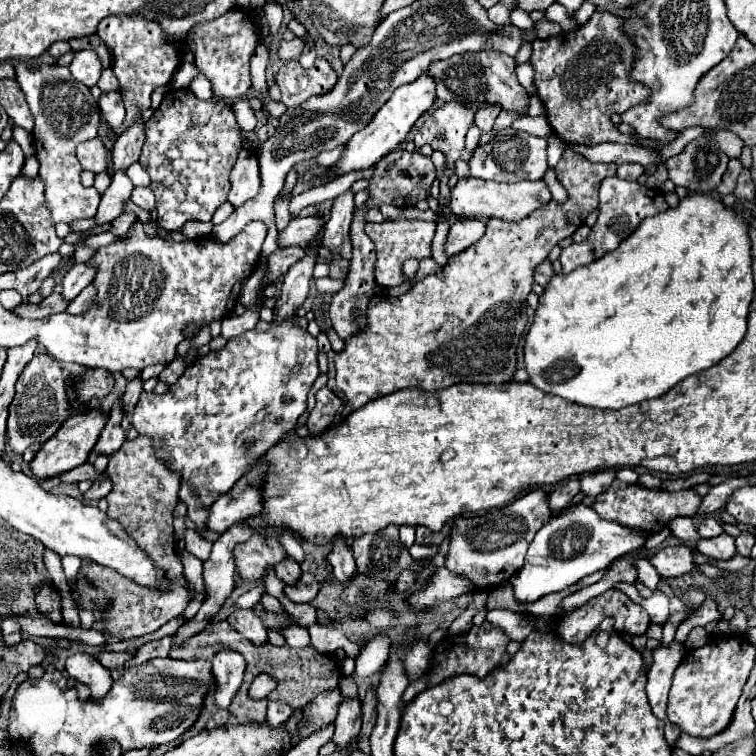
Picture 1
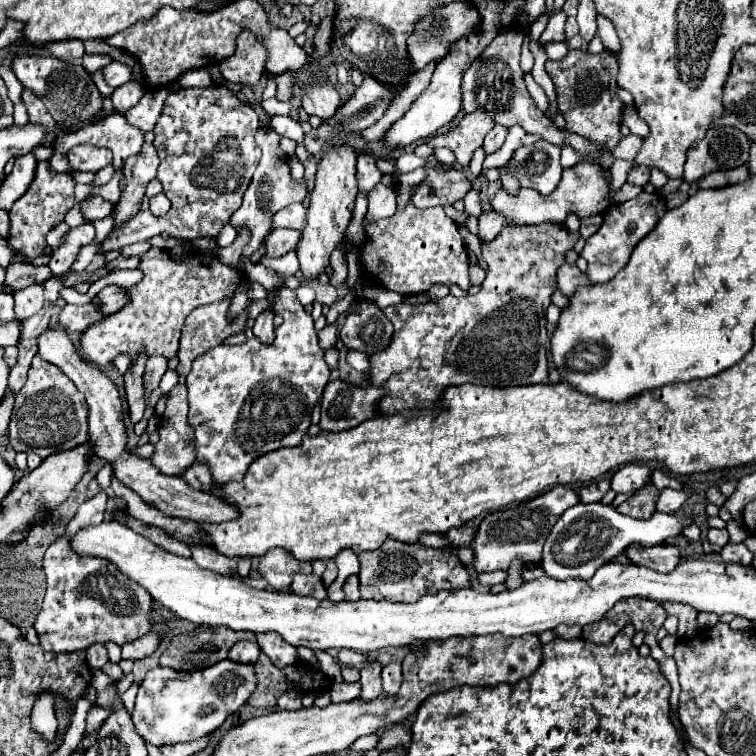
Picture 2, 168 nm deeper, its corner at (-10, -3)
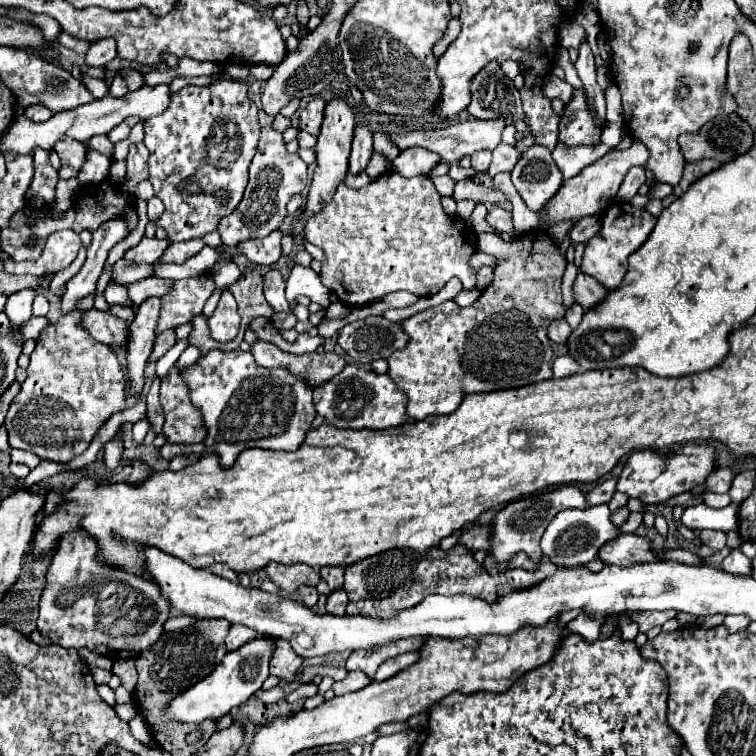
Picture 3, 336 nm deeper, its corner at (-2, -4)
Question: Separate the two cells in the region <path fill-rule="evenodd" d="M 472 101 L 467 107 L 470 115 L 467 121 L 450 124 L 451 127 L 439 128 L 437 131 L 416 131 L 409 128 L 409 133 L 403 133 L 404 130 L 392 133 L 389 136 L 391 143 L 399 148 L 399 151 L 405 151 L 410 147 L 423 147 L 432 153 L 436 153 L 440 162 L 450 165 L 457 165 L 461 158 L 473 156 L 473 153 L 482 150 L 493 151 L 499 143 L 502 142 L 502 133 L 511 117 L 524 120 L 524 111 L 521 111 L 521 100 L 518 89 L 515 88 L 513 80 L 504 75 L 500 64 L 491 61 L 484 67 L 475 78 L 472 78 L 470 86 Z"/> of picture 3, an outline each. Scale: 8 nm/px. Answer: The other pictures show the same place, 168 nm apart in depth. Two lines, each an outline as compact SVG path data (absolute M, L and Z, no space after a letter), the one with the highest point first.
M491 61L475 78L470 86L472 101L467 107L470 117L493 120L499 117L510 121L511 117L524 120L521 100L513 80L504 75L500 64Z
M469 117L467 121L456 122L450 124L451 127L439 128L437 131L416 131L409 128L409 133L403 133L404 130L392 133L389 136L391 143L395 147L399 148L399 151L405 151L410 147L423 147L428 149L432 153L436 153L440 158L440 162L445 162L450 165L457 165L461 158L465 156L473 156L473 153L482 150L493 151L499 143L502 142L502 133L505 127L509 124L509 121L499 117L499 119L493 120L480 120Z

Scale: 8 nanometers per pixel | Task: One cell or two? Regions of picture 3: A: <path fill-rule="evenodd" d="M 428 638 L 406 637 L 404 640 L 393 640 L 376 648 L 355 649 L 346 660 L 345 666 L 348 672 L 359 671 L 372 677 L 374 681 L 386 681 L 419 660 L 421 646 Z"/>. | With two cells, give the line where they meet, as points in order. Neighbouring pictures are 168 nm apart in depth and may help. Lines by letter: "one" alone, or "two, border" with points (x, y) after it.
A: two, border (419, 650), (408, 650), (390, 656), (376, 669), (373, 678)

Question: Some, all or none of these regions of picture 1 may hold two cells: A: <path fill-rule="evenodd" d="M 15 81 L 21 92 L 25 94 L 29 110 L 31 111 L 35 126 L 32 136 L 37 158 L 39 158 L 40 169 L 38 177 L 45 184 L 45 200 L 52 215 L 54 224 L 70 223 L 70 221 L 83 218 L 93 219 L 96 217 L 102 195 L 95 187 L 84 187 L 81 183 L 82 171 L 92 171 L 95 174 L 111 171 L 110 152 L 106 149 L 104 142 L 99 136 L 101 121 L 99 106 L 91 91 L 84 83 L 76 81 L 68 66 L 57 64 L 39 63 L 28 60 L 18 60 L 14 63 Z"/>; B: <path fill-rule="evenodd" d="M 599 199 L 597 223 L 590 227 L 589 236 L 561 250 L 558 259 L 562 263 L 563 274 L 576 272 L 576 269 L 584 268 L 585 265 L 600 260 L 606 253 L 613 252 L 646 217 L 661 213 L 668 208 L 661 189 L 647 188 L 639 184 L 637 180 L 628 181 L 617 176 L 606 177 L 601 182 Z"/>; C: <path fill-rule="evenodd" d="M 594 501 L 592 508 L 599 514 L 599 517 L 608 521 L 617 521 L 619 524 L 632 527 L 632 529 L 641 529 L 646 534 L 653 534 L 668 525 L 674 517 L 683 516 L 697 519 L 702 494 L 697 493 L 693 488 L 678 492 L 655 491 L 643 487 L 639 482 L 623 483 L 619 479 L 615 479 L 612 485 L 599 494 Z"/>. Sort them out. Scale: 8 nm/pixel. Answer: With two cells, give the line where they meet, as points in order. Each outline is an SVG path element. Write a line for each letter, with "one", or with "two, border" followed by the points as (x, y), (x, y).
A: two, border (98, 136), (81, 141), (74, 150), (77, 162), (84, 170)
B: one
C: one

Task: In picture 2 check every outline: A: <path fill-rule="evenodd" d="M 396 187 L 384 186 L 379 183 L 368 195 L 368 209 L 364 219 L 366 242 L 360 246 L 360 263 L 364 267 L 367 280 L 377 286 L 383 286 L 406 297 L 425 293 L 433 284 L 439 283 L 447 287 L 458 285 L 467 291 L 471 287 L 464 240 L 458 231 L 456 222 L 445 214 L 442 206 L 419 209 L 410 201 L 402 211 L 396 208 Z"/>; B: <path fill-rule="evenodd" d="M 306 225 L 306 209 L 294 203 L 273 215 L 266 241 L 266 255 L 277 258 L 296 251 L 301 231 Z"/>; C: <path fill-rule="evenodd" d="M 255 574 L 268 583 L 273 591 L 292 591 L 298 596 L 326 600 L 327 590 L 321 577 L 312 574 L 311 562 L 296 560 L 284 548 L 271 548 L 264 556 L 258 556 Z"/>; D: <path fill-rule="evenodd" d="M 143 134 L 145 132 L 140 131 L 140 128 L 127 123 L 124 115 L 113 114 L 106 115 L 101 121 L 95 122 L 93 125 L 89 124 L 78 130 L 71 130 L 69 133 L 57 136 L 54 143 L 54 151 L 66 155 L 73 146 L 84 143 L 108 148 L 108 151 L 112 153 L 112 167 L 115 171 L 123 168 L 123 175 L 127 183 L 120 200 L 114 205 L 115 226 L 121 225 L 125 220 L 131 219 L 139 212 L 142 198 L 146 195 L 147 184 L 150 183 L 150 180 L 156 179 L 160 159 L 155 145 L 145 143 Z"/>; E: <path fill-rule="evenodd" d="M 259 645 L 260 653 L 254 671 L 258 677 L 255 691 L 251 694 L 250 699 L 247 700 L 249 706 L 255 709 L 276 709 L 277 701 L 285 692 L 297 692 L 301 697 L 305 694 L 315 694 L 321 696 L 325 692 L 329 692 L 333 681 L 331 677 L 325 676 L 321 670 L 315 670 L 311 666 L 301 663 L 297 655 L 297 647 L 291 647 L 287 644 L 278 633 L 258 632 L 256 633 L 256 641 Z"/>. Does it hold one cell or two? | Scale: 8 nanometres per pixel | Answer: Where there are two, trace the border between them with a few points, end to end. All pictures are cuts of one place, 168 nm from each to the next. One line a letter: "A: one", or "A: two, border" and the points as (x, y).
A: two, border (396, 211), (389, 217), (383, 217), (364, 225)
B: two, border (270, 231), (279, 227), (296, 228), (300, 231)
C: two, border (311, 573), (298, 571), (291, 578), (290, 590)
D: two, border (144, 142), (140, 150), (124, 162), (123, 167)
E: two, border (262, 652), (278, 667), (297, 660), (299, 661)

